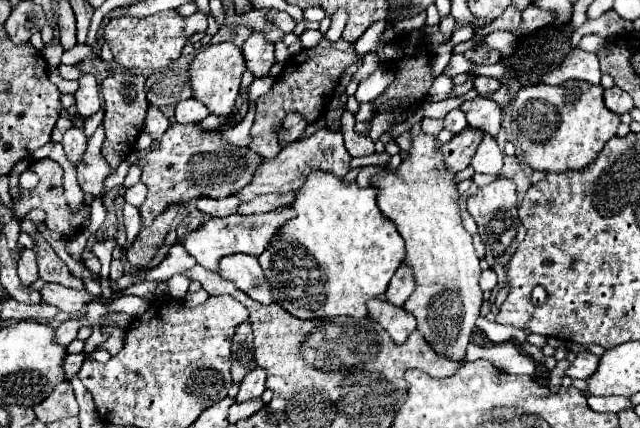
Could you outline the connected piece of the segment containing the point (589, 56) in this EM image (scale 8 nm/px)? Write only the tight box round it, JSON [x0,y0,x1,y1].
[540,49,600,85]

